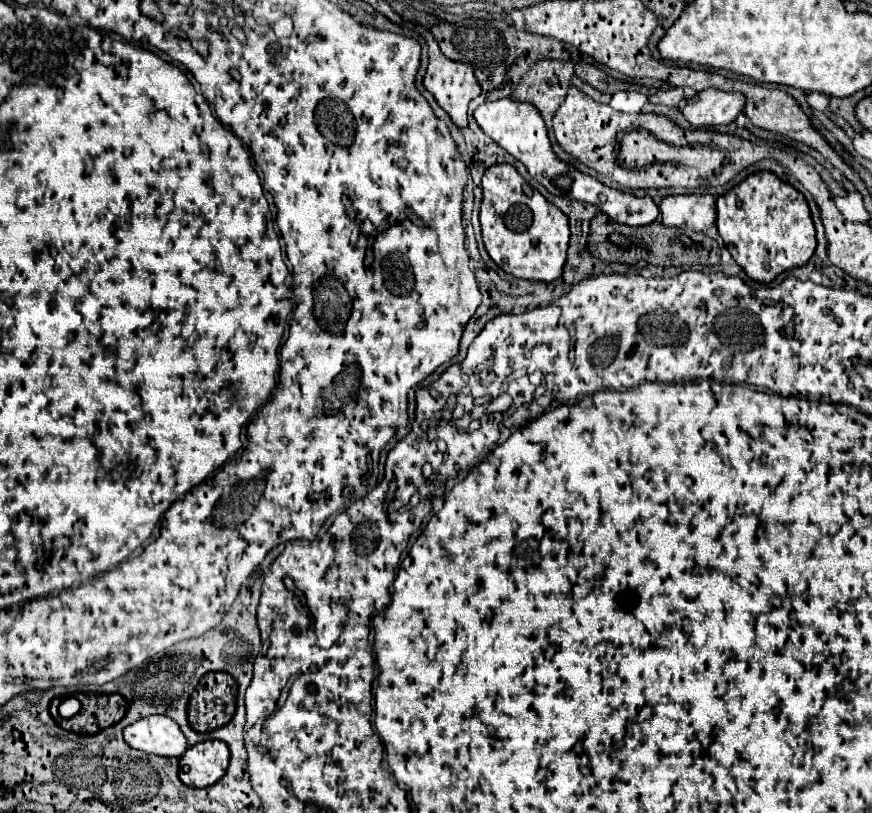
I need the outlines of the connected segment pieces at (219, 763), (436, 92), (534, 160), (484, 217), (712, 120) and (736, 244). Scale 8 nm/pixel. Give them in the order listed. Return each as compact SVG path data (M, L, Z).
M221 740L191 746L179 758L179 778L191 788L209 788L219 782L229 764L229 748Z
M433 42L429 46L429 68L423 78L423 86L435 96L437 104L459 126L467 126L469 102L481 94L481 88L473 76L471 66L449 60Z
M501 98L501 100L495 100L495 102L481 104L473 112L473 118L475 118L475 122L479 124L479 128L483 130L485 136L489 136L493 142L497 142L513 158L523 162L525 168L529 170L529 174L539 184L543 184L553 196L561 196L561 198L571 198L571 200L581 200L581 202L593 204L603 214L607 214L611 220L615 220L619 224L627 224L627 226L647 226L653 220L657 220L659 208L653 202L653 198L649 198L649 196L637 198L633 194L625 194L625 192L613 190L613 188L601 184L599 180L595 180L595 178L591 178L587 174L581 174L573 166L569 166L563 160L559 160L551 150L551 142L549 142L543 118L537 112L537 108L533 108L531 104L519 104L519 102L513 102L511 98Z
M497 164L485 170L479 214L485 250L499 268L515 278L553 282L563 272L569 244L569 222L567 216L555 204L547 202L537 190L533 190L529 198L523 192L523 184L525 180L511 164Z
M707 88L685 100L681 114L693 128L731 124L741 114L743 104L745 96L739 92L721 92L717 88Z
M757 172L717 198L717 232L751 280L769 284L781 272L803 266L815 252L809 206L793 186L771 172Z

